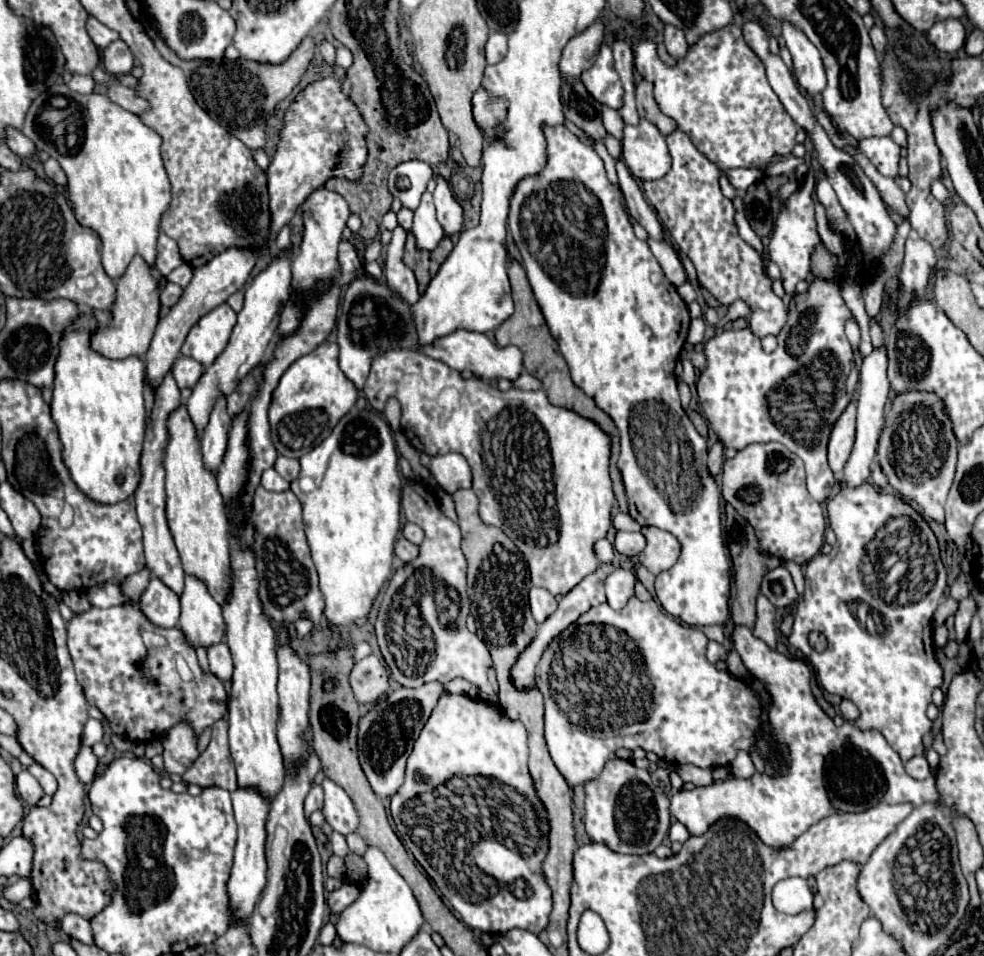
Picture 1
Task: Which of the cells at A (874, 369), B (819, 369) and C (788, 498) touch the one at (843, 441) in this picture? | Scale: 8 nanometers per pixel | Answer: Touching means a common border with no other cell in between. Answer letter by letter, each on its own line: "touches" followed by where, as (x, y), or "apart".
A: touches (854, 439)
B: touches (829, 438)
C: apart

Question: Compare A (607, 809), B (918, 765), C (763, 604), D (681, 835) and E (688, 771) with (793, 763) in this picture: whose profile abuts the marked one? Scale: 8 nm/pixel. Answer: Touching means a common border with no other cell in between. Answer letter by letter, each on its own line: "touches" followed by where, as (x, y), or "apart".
A: touches (668, 808)
B: touches (912, 777)
C: touches (761, 640)
D: touches (683, 825)
E: touches (705, 786)

